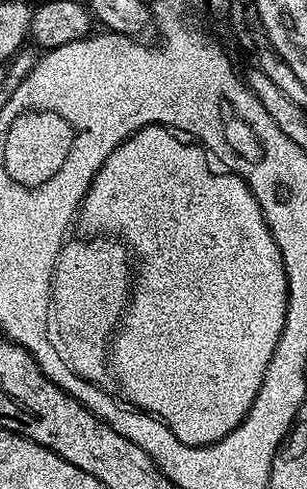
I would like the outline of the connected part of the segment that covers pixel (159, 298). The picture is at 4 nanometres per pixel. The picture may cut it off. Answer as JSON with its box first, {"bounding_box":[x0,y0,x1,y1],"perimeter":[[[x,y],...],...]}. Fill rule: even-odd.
{"bounding_box":[81,125,287,445],"perimeter":[[[147,125],[145,128],[137,130],[137,132],[129,139],[125,139],[121,142],[113,151],[113,155],[109,155],[105,159],[105,163],[97,171],[97,175],[93,179],[89,191],[83,196],[83,203],[81,206],[81,221],[83,217],[84,223],[92,229],[90,231],[92,234],[114,235],[116,238],[122,239],[130,247],[130,250],[134,253],[137,261],[137,256],[139,256],[139,261],[143,264],[140,269],[138,266],[137,284],[134,286],[133,292],[130,294],[129,304],[113,334],[113,340],[109,345],[110,372],[113,374],[113,377],[115,373],[116,379],[119,380],[120,387],[123,388],[124,394],[122,393],[122,396],[126,398],[134,408],[141,409],[144,413],[151,413],[159,418],[159,420],[164,421],[169,427],[169,431],[173,431],[173,435],[177,435],[177,439],[181,439],[181,443],[185,443],[186,445],[212,445],[213,443],[217,443],[221,439],[225,439],[225,435],[232,433],[232,431],[243,422],[245,415],[251,410],[251,405],[255,401],[255,396],[261,387],[261,383],[265,379],[265,371],[269,367],[269,359],[273,359],[273,351],[277,347],[277,339],[281,339],[281,331],[285,327],[285,315],[287,314],[287,272],[283,266],[281,251],[277,247],[277,243],[269,231],[267,220],[263,218],[263,208],[257,203],[257,199],[252,195],[251,189],[245,184],[242,177],[230,171],[218,171],[219,173],[214,173],[214,171],[211,170],[210,164],[212,165],[212,162],[209,160],[208,154],[204,152],[198,144],[184,139],[178,132],[172,131],[162,125]],[[147,168],[151,173],[149,179],[141,179],[141,171]]]}

